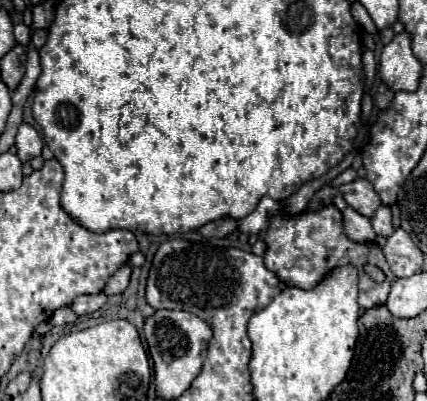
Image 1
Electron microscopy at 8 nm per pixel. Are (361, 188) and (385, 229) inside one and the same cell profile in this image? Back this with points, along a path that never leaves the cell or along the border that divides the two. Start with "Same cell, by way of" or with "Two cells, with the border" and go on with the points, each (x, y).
Two cells, with the border (371, 219), (372, 217), (374, 217), (374, 213), (385, 202)

